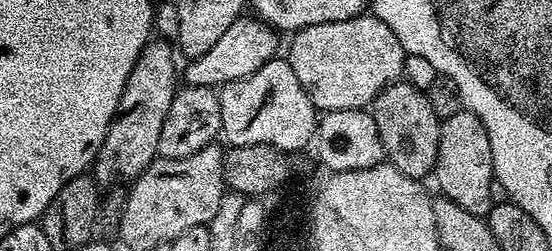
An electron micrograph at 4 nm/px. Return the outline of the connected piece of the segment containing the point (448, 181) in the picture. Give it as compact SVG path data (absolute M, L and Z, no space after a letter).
M462 110L444 117L441 120L439 134L439 154L435 177L440 195L446 196L455 206L463 206L467 214L488 217L493 208L491 202L491 182L493 175L493 143L483 122L477 115L468 110Z

